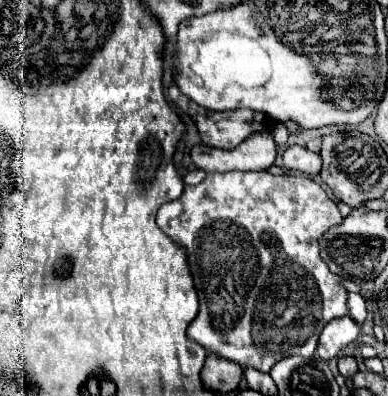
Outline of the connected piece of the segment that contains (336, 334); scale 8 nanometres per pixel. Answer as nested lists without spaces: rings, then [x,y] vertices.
[[[350,316],[332,320],[322,330],[316,354],[322,360],[332,360],[332,358],[336,358],[342,352],[342,348],[352,344],[358,338],[358,334],[360,334],[360,326]]]

